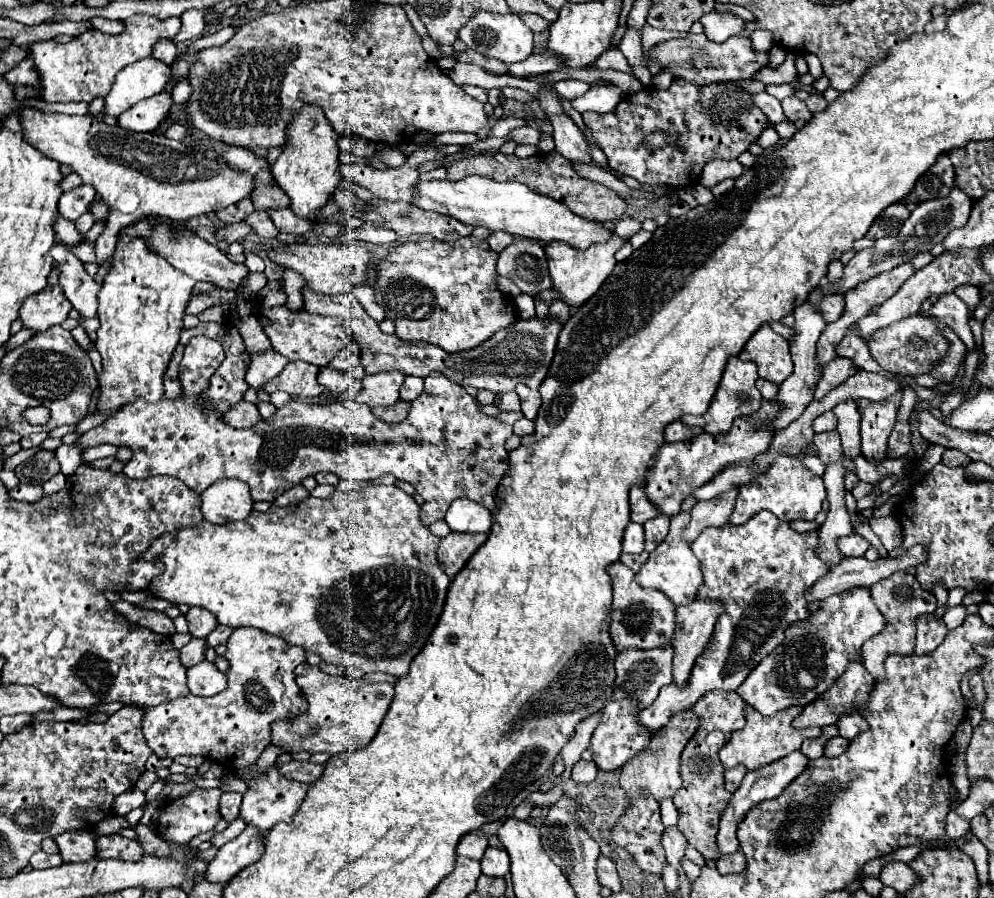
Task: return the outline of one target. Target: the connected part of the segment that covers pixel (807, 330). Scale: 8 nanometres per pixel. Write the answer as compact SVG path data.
M809 301L801 303L795 307L793 311L793 317L795 317L795 325L793 325L793 339L789 339L789 347L791 347L791 359L795 363L795 371L791 377L787 377L781 385L779 385L779 395L777 395L777 403L781 405L781 411L775 415L775 419L769 423L769 429L771 431L779 431L779 429L785 429L789 427L795 419L801 417L801 413L805 411L805 407L813 401L813 393L815 393L815 387L819 383L819 379L823 377L823 367L815 361L815 355L817 355L817 341L821 337L821 333L826 328L827 323L821 315L821 311L811 305Z

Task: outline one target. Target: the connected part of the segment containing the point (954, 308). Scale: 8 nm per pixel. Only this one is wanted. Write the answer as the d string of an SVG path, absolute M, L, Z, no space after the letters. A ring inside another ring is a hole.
M953 293L943 295L937 303L933 303L927 311L923 311L927 317L935 317L937 321L945 323L947 327L951 327L955 331L955 335L965 343L967 351L973 351L977 347L973 333L969 329L969 321L967 321L967 305L957 299Z

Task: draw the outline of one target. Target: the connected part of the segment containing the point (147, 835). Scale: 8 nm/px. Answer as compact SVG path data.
M139 823L139 825L135 827L135 831L137 831L137 835L139 835L139 843L143 845L145 853L155 855L155 851L157 851L159 855L169 855L169 845L167 845L161 837L157 837L157 835L153 833L153 829L149 829L149 827L145 827L145 825Z

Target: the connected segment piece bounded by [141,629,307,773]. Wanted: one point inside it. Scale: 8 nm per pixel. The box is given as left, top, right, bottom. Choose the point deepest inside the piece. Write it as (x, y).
(233, 727)

